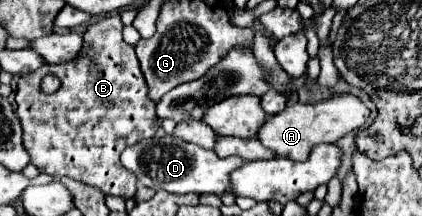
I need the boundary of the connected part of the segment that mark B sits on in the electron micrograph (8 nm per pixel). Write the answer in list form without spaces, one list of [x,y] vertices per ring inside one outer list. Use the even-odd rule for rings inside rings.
[[[103,17],[87,27],[83,33],[83,49],[77,59],[63,63],[59,67],[39,67],[29,75],[21,75],[17,81],[17,115],[23,125],[23,143],[31,155],[31,163],[43,173],[53,177],[71,177],[85,185],[101,189],[105,195],[119,195],[131,199],[137,189],[137,179],[121,167],[119,155],[125,147],[137,143],[137,139],[149,139],[157,131],[159,117],[155,113],[155,103],[147,95],[147,85],[137,63],[135,49],[127,45],[121,37],[121,21],[117,17]],[[45,75],[55,75],[61,87],[45,95],[41,93],[41,79]]]

